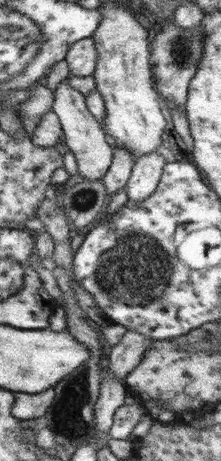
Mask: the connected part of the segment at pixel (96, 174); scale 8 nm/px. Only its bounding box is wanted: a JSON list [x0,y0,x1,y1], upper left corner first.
[51,76,114,181]

